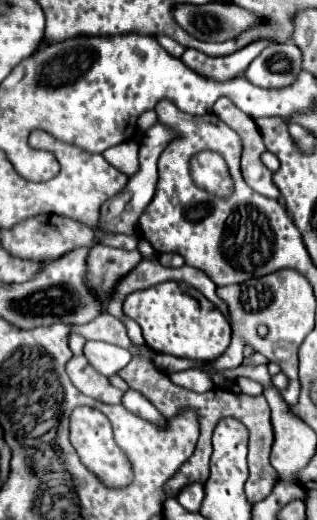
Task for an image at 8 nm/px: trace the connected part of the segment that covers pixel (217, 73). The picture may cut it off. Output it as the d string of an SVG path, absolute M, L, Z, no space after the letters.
M265 40L253 42L253 44L249 44L231 55L223 56L223 58L211 58L199 50L187 48L181 58L197 74L203 74L207 78L215 78L215 80L223 82L223 80L231 80L235 76L241 76L247 70L247 66L253 62L253 58L259 56L259 52L267 44L269 42L265 42Z

